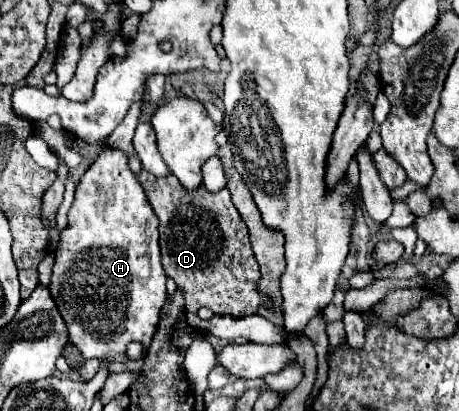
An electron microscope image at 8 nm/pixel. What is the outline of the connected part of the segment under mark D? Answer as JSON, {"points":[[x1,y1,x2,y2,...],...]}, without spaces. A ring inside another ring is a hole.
{"points":[[140,171,140,185,160,219,160,249,166,275,176,281,186,299,186,311,196,313,200,307,212,309,216,315,246,317,254,315,260,305,270,305,268,299,256,293,260,267,248,239,248,227,230,199,230,191,210,193,204,187,188,195,174,175,154,177]]}

